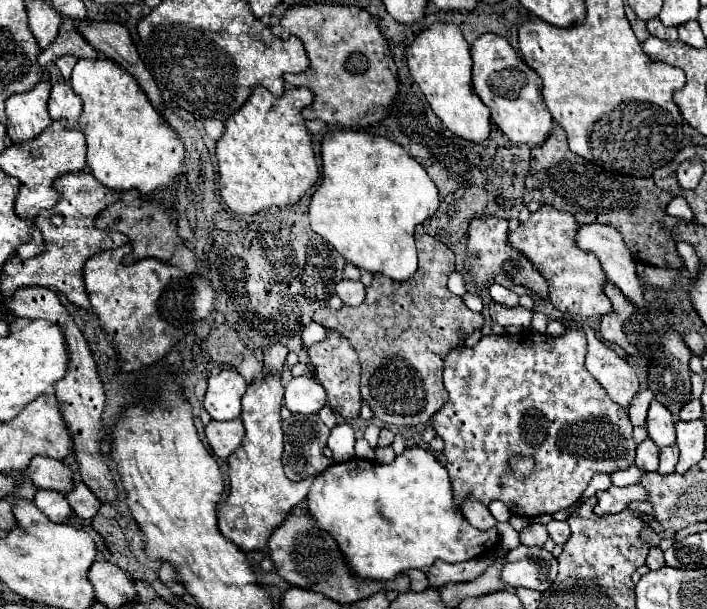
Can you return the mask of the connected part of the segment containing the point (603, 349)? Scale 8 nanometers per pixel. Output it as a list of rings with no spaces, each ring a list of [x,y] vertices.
[[[582,326],[588,338],[588,354],[586,368],[600,382],[606,394],[618,402],[622,408],[628,408],[634,394],[640,390],[638,374],[632,366],[628,366],[612,348],[608,348],[602,340],[594,336],[594,330]]]

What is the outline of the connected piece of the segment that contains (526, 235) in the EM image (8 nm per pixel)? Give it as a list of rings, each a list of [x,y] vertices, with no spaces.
[[[544,204],[540,210],[532,212],[526,222],[522,222],[514,232],[510,232],[508,242],[526,254],[536,270],[550,284],[550,302],[556,310],[566,316],[604,316],[612,312],[612,306],[604,294],[604,286],[608,278],[604,278],[604,270],[596,254],[588,254],[588,250],[578,250],[576,246],[576,230],[580,224],[574,222],[572,214],[564,214],[554,206]]]

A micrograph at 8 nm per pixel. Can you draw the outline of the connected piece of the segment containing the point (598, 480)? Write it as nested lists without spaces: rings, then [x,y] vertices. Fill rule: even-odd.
[[[596,474],[596,478],[592,478],[592,482],[588,484],[588,488],[586,488],[586,492],[584,492],[584,498],[580,498],[580,502],[576,504],[576,508],[570,512],[570,514],[574,514],[578,508],[580,508],[580,504],[584,502],[584,500],[588,500],[588,498],[592,498],[598,490],[606,490],[608,486],[612,486],[612,482],[610,482],[610,476],[606,474]]]

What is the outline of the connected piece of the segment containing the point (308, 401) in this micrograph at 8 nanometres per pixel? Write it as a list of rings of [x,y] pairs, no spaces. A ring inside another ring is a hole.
[[[296,376],[286,384],[284,406],[296,414],[316,414],[326,404],[326,392],[314,376]]]

